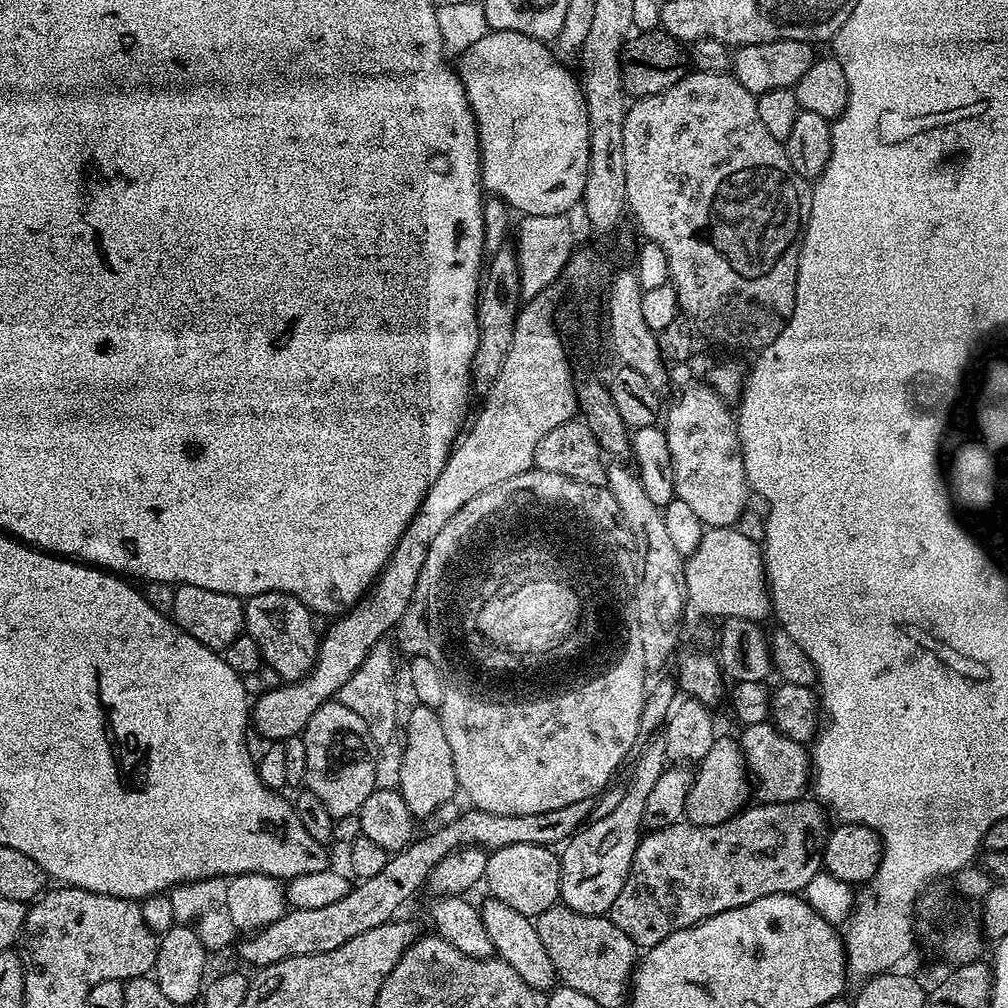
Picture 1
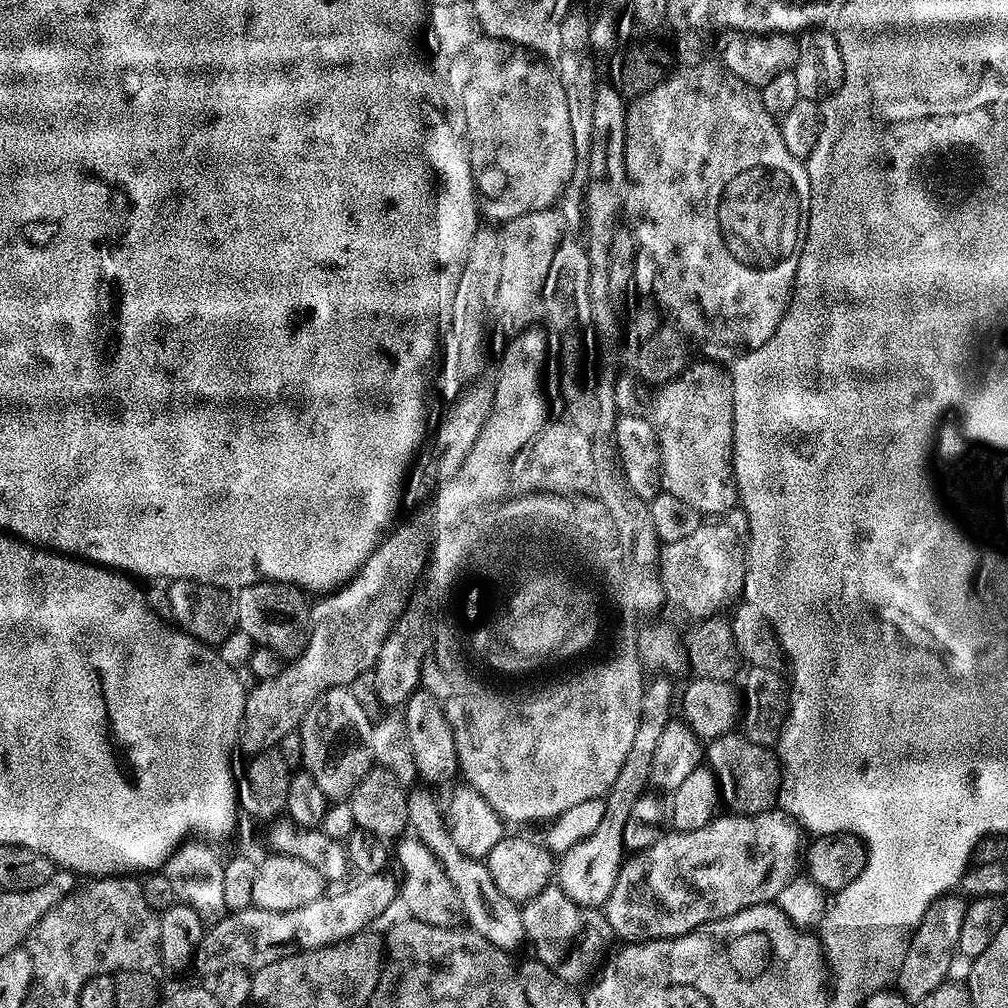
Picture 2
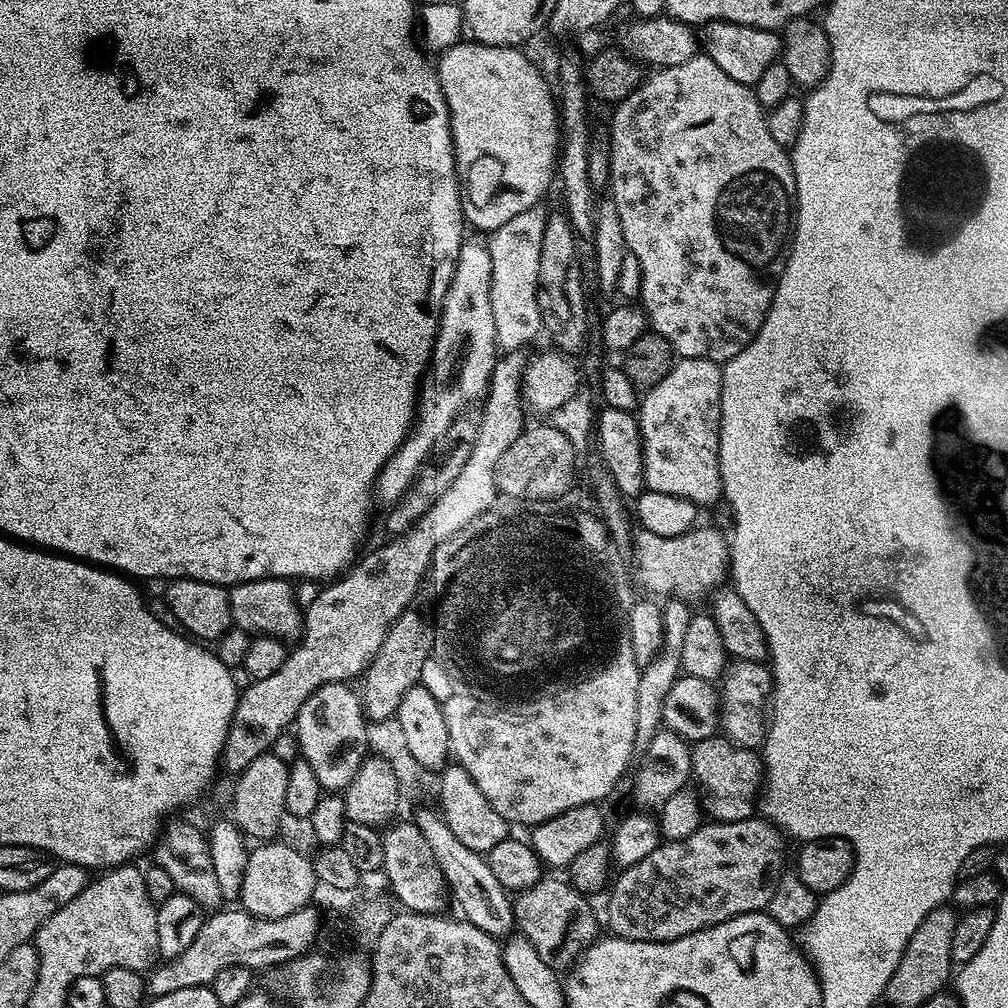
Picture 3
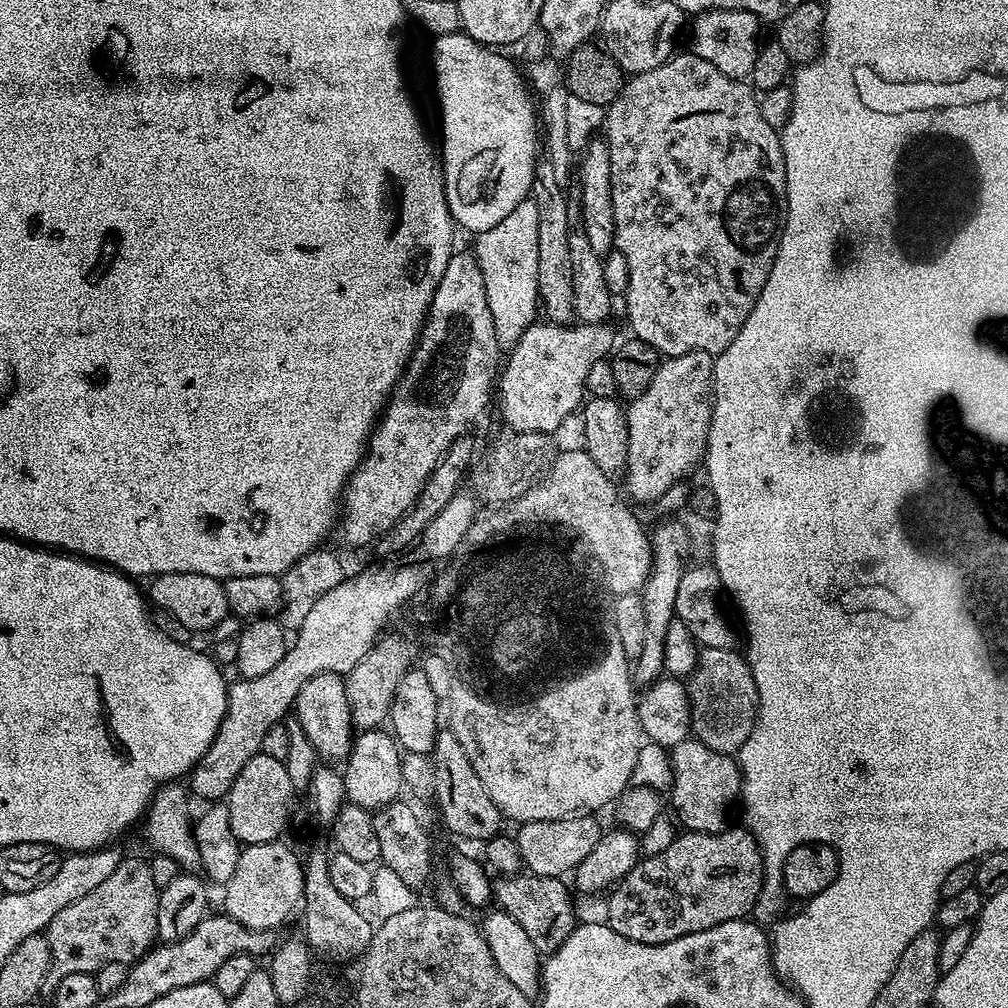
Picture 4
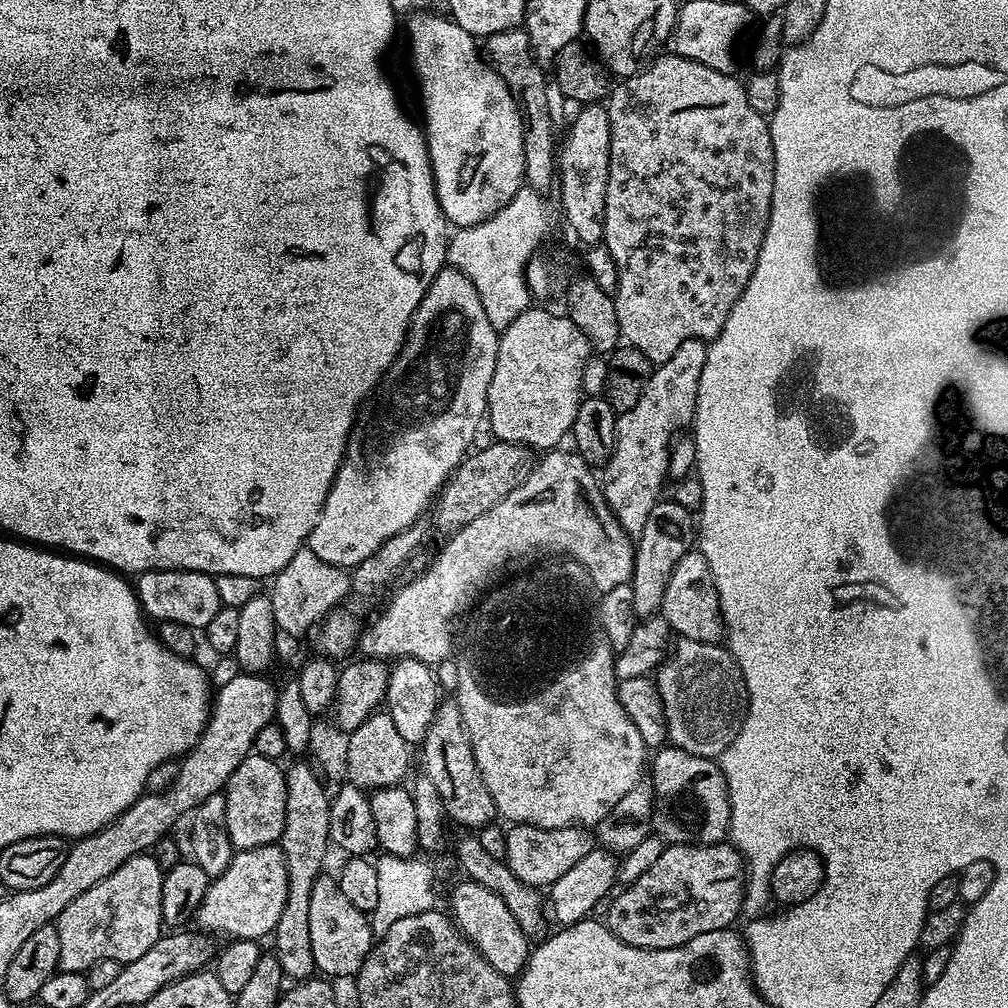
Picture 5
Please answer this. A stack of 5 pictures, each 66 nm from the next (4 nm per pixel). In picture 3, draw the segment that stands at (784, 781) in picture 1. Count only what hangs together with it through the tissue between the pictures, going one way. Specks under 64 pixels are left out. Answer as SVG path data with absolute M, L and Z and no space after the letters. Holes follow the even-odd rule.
M717 734L708 736L704 740L695 741L691 745L692 749L692 771L691 775L700 779L700 784L704 787L702 791L702 808L708 812L713 821L721 820L747 820L757 811L758 801L762 796L762 760L753 749L744 748L740 744L734 744L727 736Z

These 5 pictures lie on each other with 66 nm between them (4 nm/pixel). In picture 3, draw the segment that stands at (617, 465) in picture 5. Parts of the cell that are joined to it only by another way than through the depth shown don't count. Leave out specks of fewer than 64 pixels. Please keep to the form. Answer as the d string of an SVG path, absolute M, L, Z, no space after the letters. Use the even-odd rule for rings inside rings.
M680 358L657 384L643 393L638 404L638 419L640 443L644 449L644 487L647 491L674 495L697 506L721 499L724 487L722 482L716 484L716 480L712 480L712 488L688 492L688 484L696 488L696 476L692 476L696 468L704 468L704 464L708 464L708 468L712 468L712 476L720 471L720 440L712 440L712 460L688 460L688 420L712 420L708 428L720 433L720 388L723 384L724 373L717 361ZM664 424L668 424L668 428L664 428ZM656 440L660 440L660 444L668 440L668 444L664 444L664 452L656 452ZM668 452L672 452L672 460L676 460L676 456L684 456L684 460L676 460L676 464L672 464L672 472L664 472L664 456L668 456ZM688 476L692 476L692 480L688 480Z

